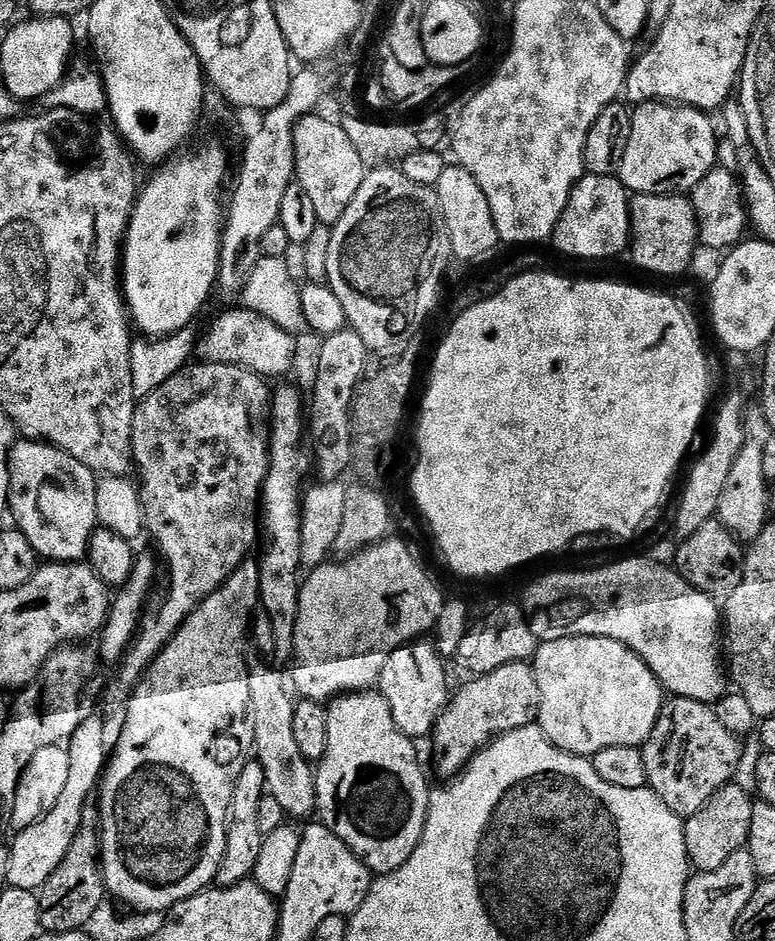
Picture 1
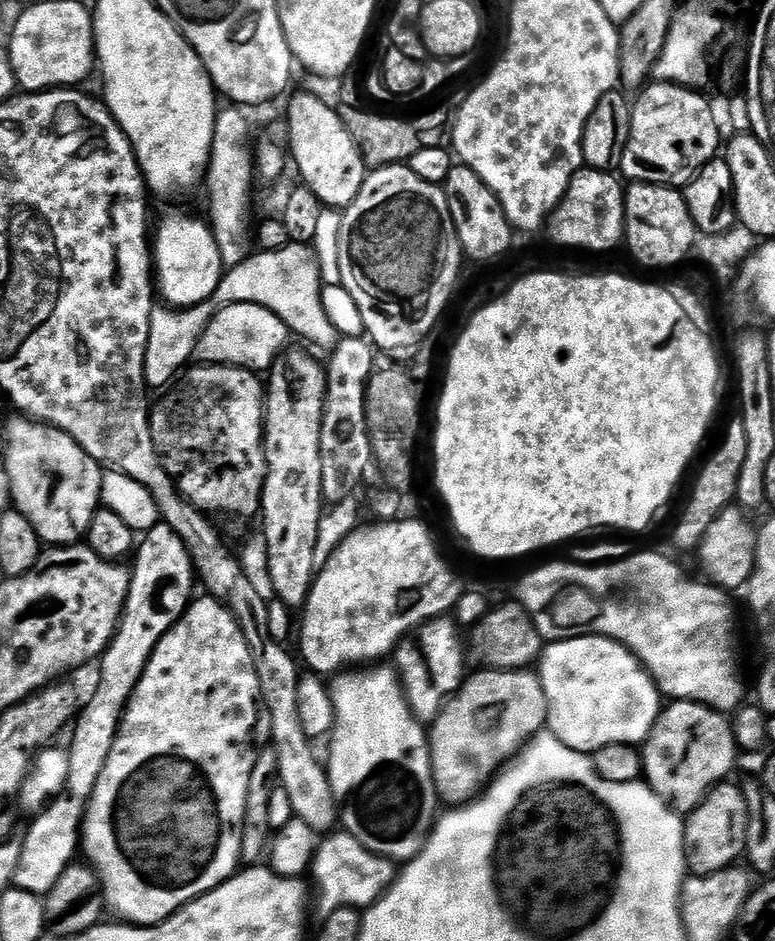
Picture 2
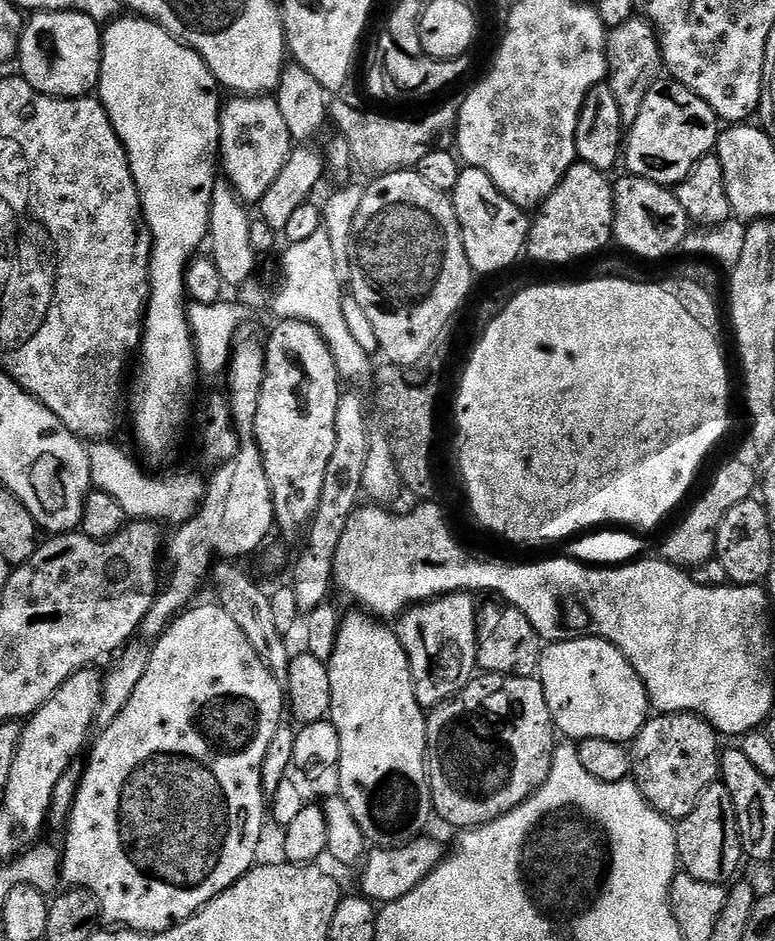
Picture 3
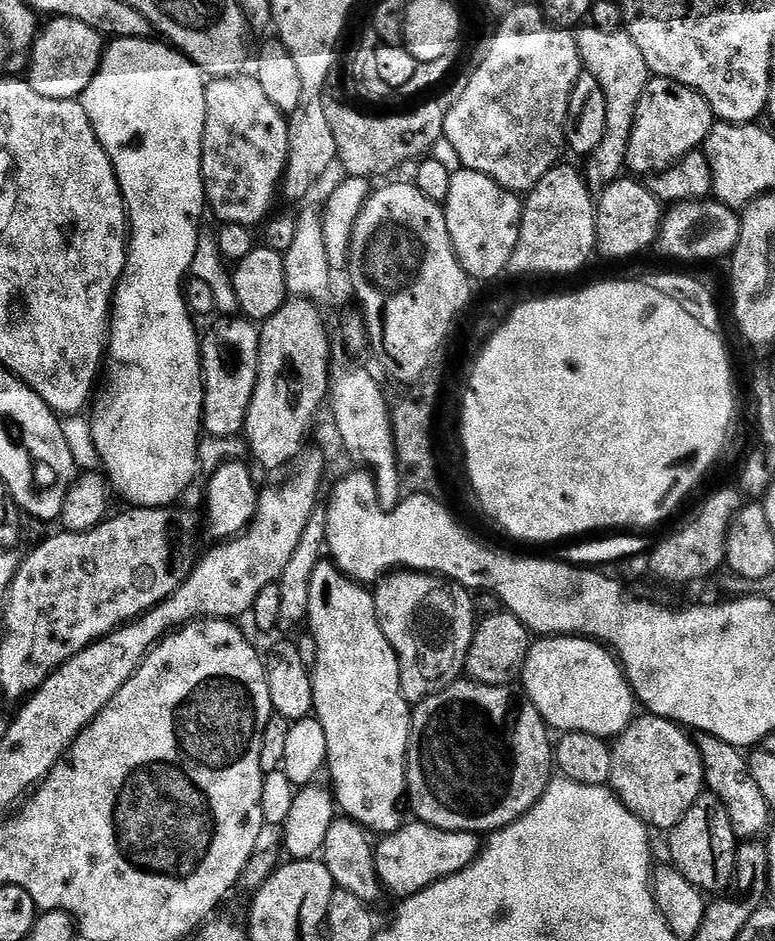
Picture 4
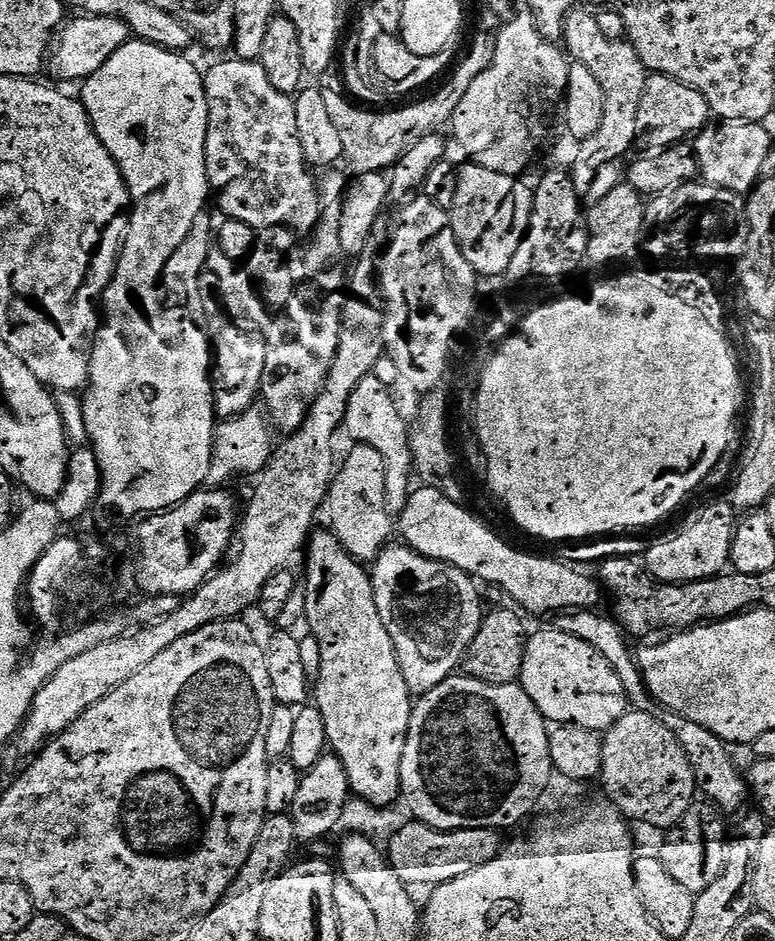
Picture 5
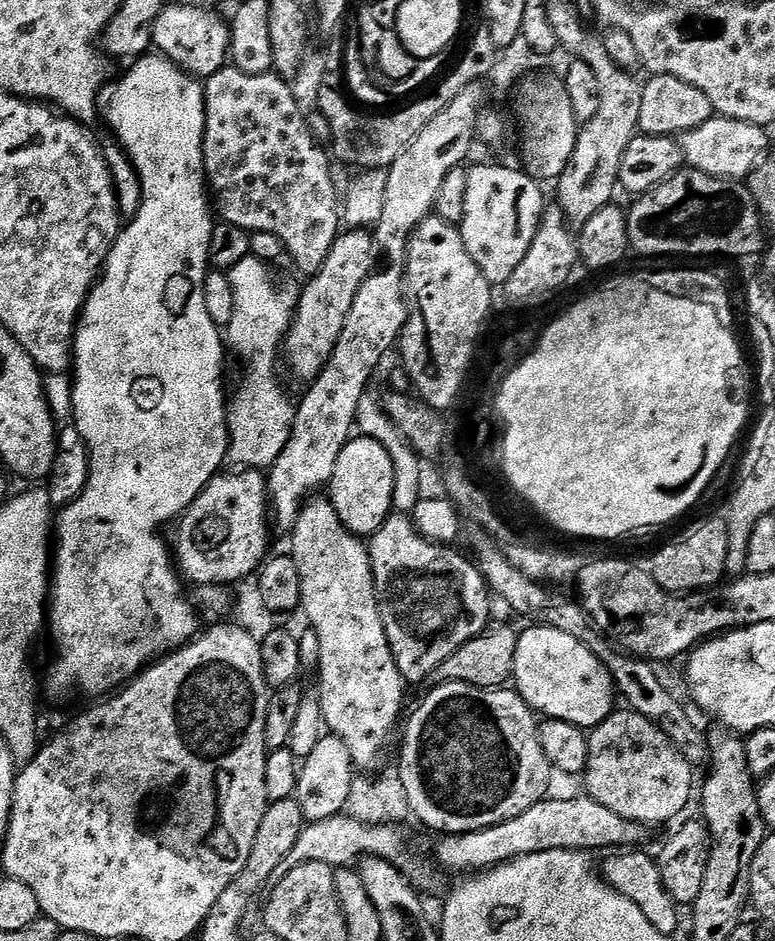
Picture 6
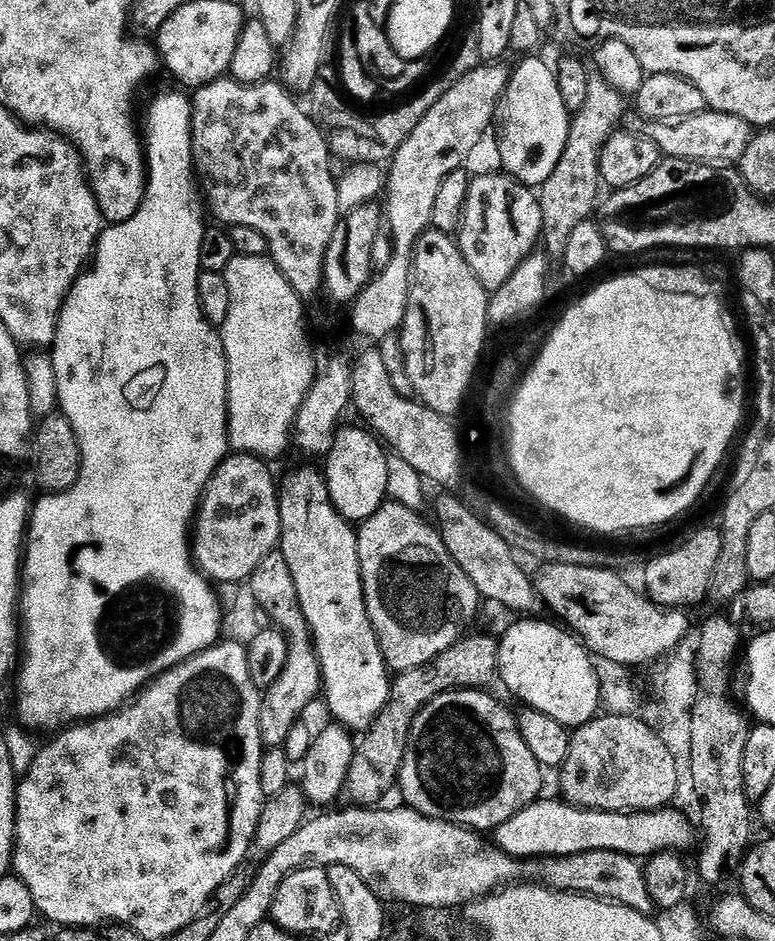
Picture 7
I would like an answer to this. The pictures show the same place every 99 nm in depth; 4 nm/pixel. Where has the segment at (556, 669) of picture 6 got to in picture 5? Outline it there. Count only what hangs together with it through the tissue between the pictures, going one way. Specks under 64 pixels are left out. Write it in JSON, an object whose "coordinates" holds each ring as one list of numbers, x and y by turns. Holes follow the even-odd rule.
{"coordinates":[[559,630,536,632,533,636,531,633,527,637,519,683,534,702,536,709,544,715,545,721,556,726,576,724,579,728,589,728,590,731,600,734,611,728,614,722,618,722,618,718,622,718,629,707,618,674,611,668,610,662,598,650,594,650,594,646]]}

